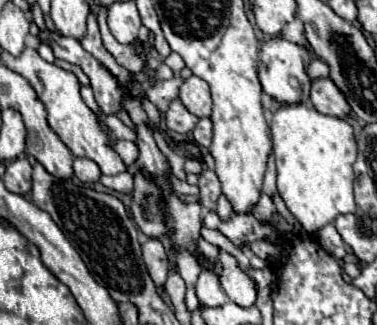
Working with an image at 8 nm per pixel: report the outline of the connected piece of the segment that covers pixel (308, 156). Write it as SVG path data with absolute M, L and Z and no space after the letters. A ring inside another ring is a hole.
M282 105L270 121L272 141L274 141L274 157L278 169L278 193L290 213L300 221L300 225L312 233L320 227L334 223L334 219L342 213L354 213L354 161L356 161L356 141L352 125L330 115L322 115L306 105Z

